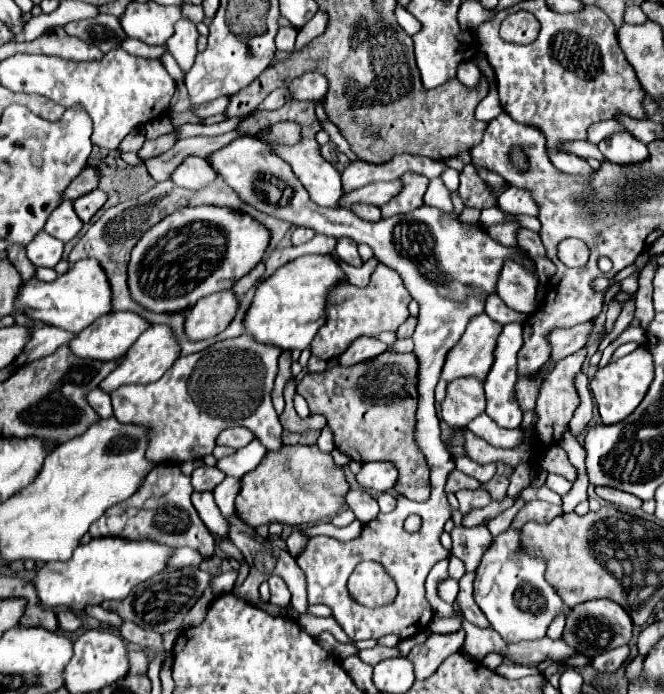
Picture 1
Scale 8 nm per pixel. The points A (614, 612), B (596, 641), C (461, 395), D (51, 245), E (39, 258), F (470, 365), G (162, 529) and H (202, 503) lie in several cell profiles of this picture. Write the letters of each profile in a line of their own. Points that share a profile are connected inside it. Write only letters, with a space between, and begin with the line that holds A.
A B
C
D E
F
G
H

